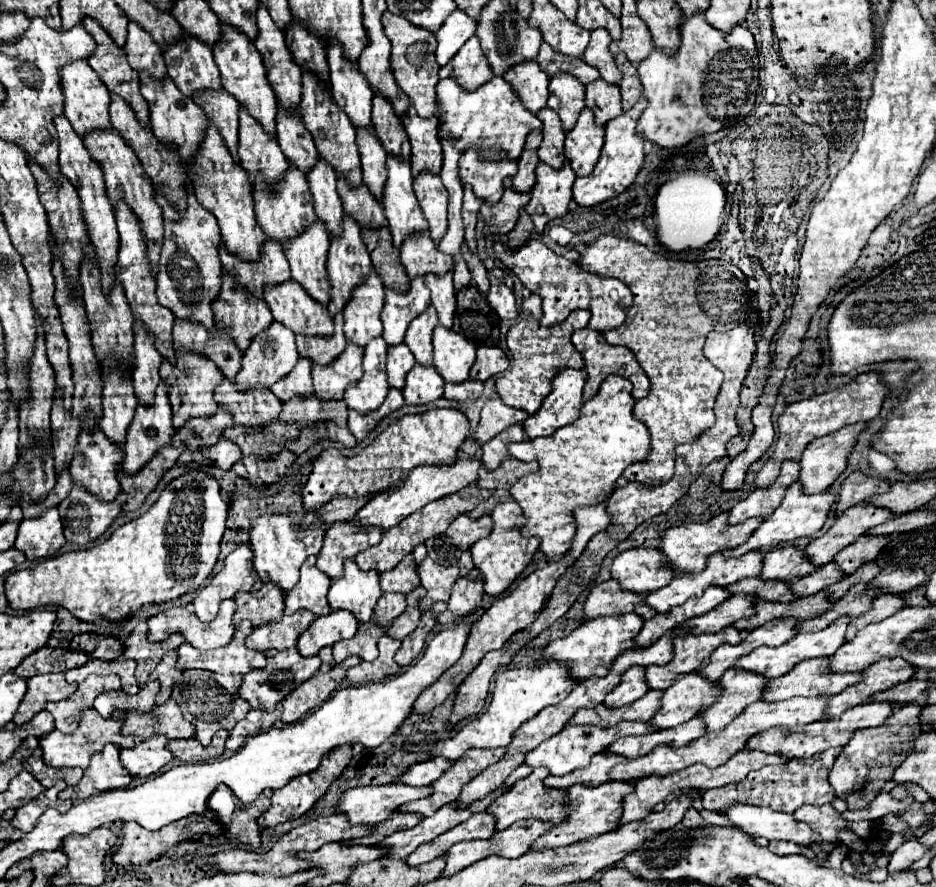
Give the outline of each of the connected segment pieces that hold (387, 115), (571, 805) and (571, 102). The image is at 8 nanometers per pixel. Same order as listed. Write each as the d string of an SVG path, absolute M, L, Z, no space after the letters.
M376 93L372 99L372 125L388 153L400 155L404 159L410 157L410 141L406 129L392 103L382 93Z
M608 781L598 787L584 787L584 785L572 785L566 789L566 807L568 815L562 823L554 825L544 837L538 837L532 843L532 849L552 849L552 847L566 847L576 841L584 841L588 837L604 835L608 831L614 831L618 827L620 815L622 815L622 799L632 793L632 783L616 783Z
M570 73L554 75L550 79L548 107L560 113L564 129L570 131L576 125L580 111L584 109L584 85Z

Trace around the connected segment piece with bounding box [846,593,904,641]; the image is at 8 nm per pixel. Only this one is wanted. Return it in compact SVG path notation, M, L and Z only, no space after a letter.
M882 593L880 597L876 597L876 601L872 601L872 609L868 609L868 613L856 617L856 619L850 619L848 623L848 631L846 631L846 641L852 641L856 631L870 625L870 623L876 623L876 621L882 621L890 615L894 615L898 609L904 607L904 601L900 595L890 595L890 593Z

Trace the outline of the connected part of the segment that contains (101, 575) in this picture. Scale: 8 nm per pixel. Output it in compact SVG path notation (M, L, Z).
M200 469L186 471L184 475L168 483L158 501L146 513L118 527L108 537L108 541L94 545L92 549L48 557L38 561L34 567L10 573L4 583L8 603L14 609L62 605L82 621L96 621L98 617L120 621L132 617L144 603L162 603L168 599L176 599L188 591L198 589L204 583L220 553L220 541L226 529L226 515L228 503L220 495L220 483Z

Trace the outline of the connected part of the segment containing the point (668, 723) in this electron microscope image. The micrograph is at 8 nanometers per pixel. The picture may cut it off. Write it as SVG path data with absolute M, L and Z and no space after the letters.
M696 673L680 675L676 677L676 681L672 681L668 689L662 691L660 709L656 711L656 717L652 717L652 721L648 723L658 729L676 727L696 717L700 709L712 705L714 699L716 685L712 681L706 681Z

